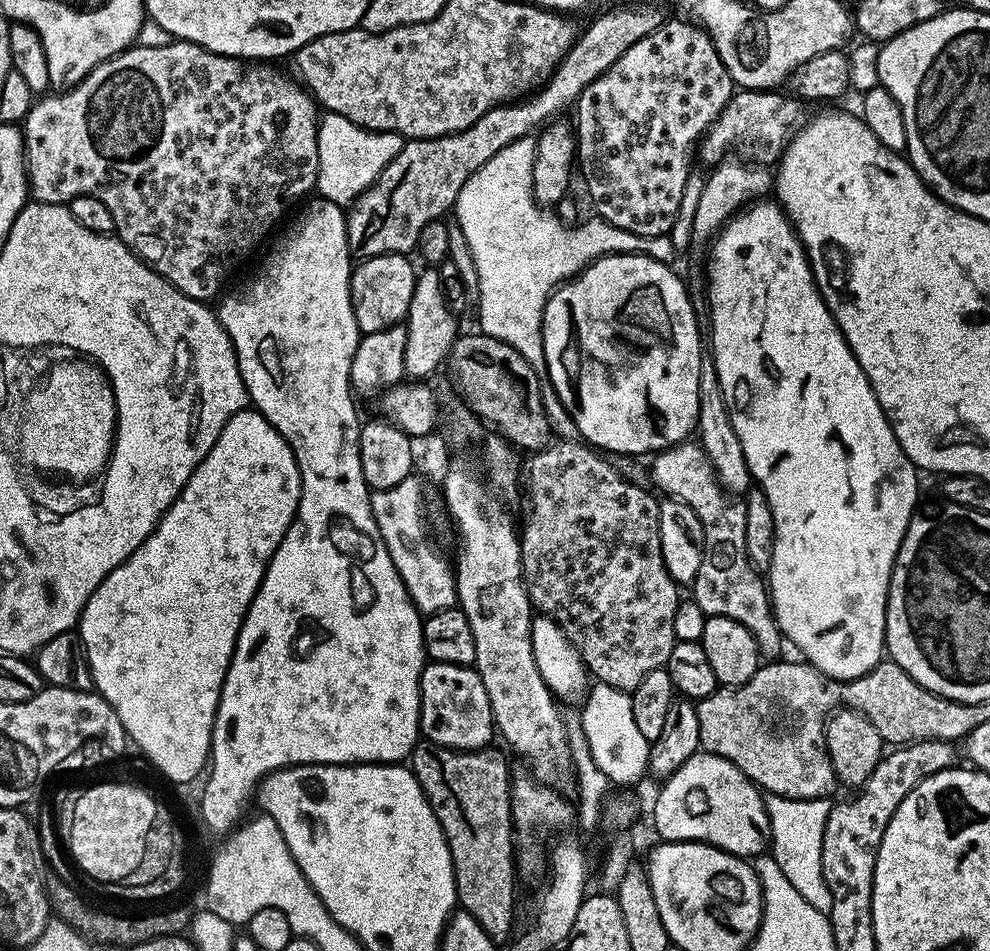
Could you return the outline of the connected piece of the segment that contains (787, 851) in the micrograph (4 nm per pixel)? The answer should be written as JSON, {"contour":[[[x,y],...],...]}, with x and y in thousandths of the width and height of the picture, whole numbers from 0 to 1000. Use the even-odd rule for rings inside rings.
{"contour":[[[776,837],[776,859],[780,865],[778,899],[786,906],[790,919],[798,926],[798,932],[822,953],[822,957],[839,960],[842,942],[834,923],[830,919],[830,885],[834,877],[834,864],[838,860],[842,845],[834,841],[799,841],[793,837]]]}

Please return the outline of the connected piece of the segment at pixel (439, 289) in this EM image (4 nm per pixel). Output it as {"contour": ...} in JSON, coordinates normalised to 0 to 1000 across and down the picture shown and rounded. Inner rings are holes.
{"contour":[[[432,284],[436,286],[425,285],[420,292],[420,304],[418,305],[418,318],[414,318],[414,326],[412,327],[412,335],[410,344],[412,347],[412,359],[410,360],[409,372],[409,389],[411,394],[420,402],[435,401],[435,395],[439,393],[443,387],[452,380],[458,362],[461,361],[466,352],[467,346],[461,342],[461,332],[453,325],[455,312],[451,306],[451,300],[446,293],[445,287],[440,284]]]}

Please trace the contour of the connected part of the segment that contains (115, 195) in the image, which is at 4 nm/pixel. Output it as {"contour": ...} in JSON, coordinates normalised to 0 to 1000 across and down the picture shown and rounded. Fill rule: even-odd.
{"contour":[[[175,44],[163,50],[130,50],[128,55],[95,73],[78,93],[64,99],[45,100],[32,110],[32,118],[22,135],[26,148],[31,209],[37,215],[69,217],[80,206],[99,208],[99,212],[103,212],[103,217],[107,217],[107,221],[111,221],[115,229],[116,247],[140,273],[144,273],[165,294],[175,299],[192,314],[203,318],[214,318],[214,314],[217,317],[227,306],[226,298],[234,286],[234,278],[241,275],[242,268],[251,269],[258,261],[265,260],[267,251],[278,242],[283,227],[289,226],[298,217],[302,206],[307,206],[319,198],[319,184],[323,181],[324,123],[319,122],[321,110],[310,93],[300,87],[294,79],[286,80],[279,72],[282,70],[272,69],[267,65],[252,70],[247,64],[238,63],[235,59],[221,59],[207,50],[201,50],[199,46],[185,44]]]}

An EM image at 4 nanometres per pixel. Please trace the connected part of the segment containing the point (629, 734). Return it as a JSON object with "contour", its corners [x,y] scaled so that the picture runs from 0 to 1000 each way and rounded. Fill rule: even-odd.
{"contour":[[[603,718],[593,729],[593,735],[594,746],[588,749],[588,758],[600,801],[619,825],[644,823],[656,813],[659,782],[644,769],[640,759],[637,731],[628,726],[620,726],[620,721]]]}

